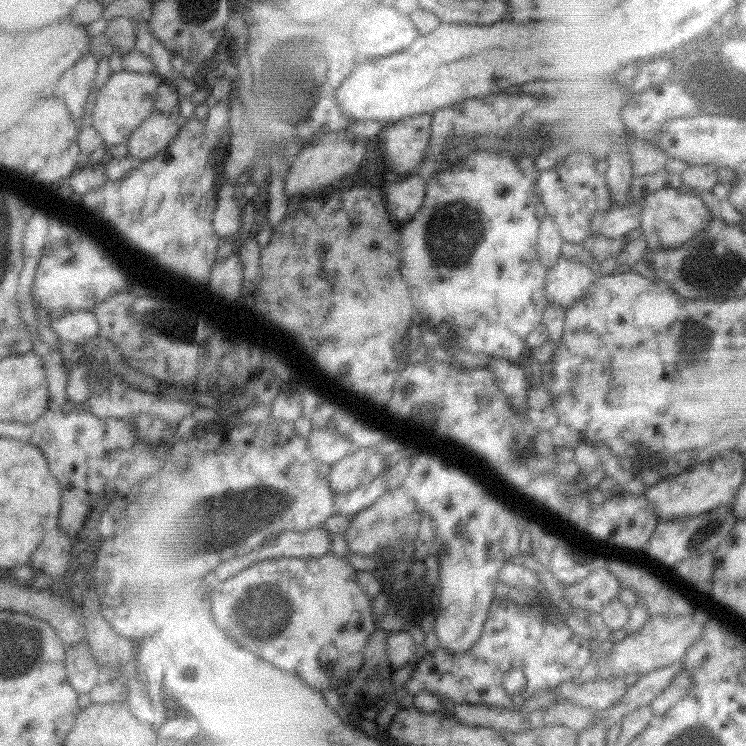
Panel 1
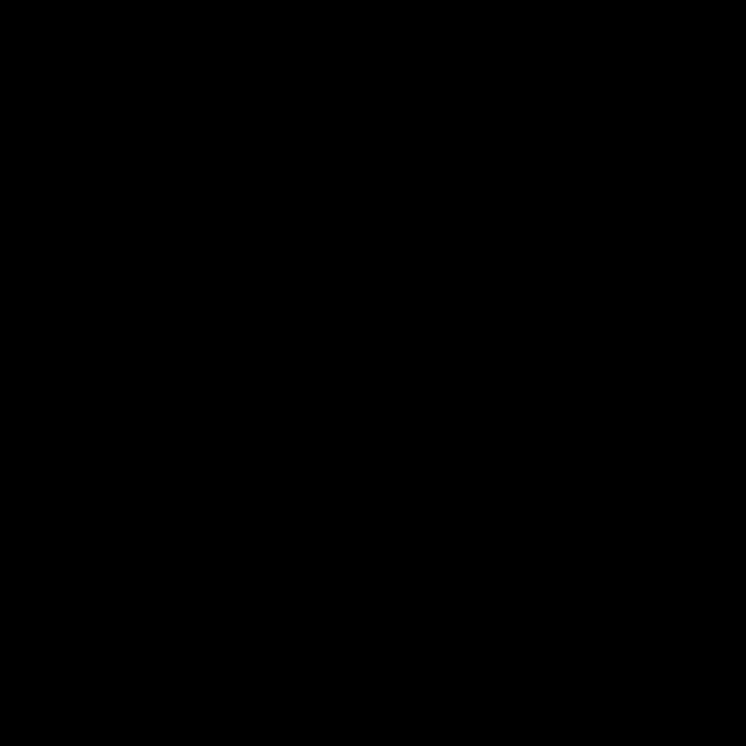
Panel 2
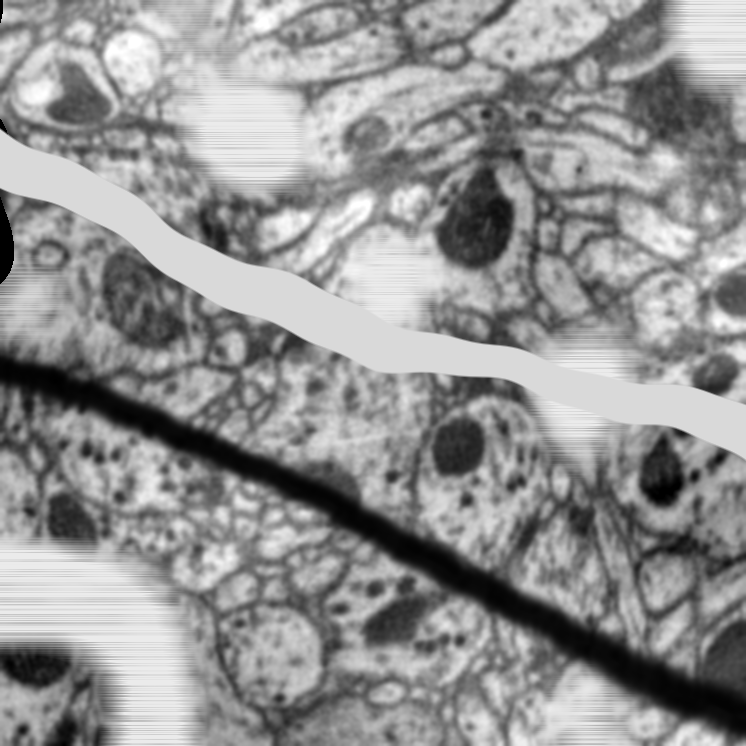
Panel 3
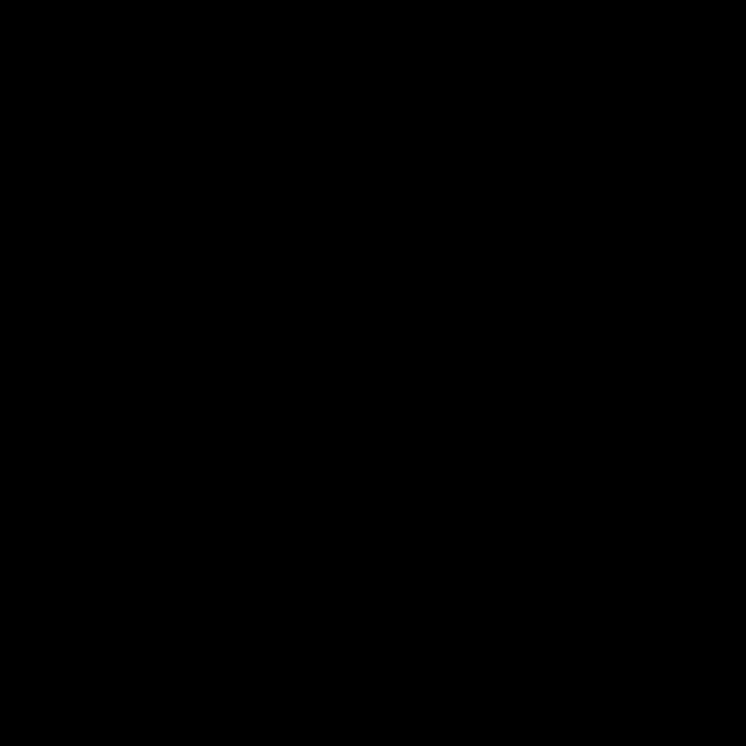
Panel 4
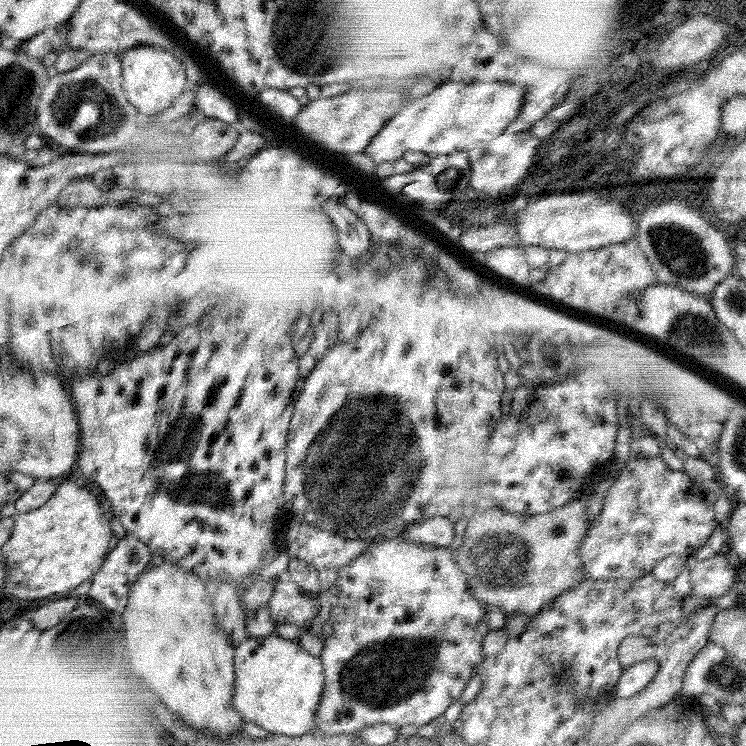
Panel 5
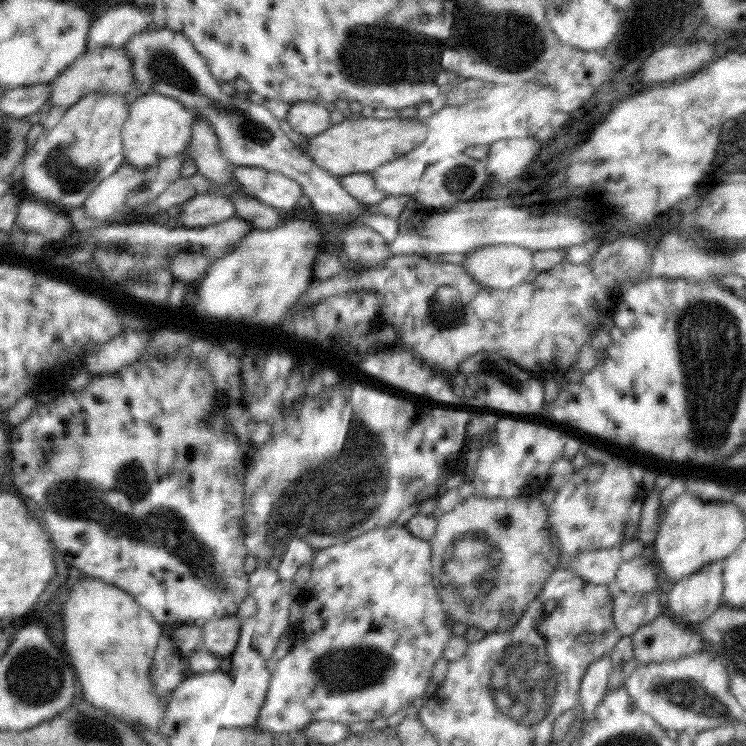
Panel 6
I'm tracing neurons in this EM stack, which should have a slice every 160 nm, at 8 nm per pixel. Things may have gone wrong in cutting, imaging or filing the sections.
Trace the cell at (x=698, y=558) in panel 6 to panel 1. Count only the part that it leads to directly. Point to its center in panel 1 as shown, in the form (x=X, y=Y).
(x=711, y=485)

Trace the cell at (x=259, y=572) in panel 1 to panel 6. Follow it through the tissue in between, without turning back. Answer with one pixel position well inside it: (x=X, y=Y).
(x=210, y=718)

